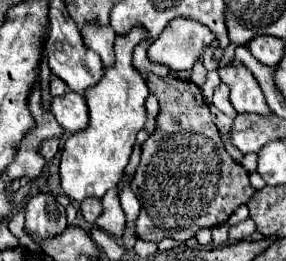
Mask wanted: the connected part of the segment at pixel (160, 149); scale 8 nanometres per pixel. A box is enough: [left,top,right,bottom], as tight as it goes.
[132,73,256,243]

